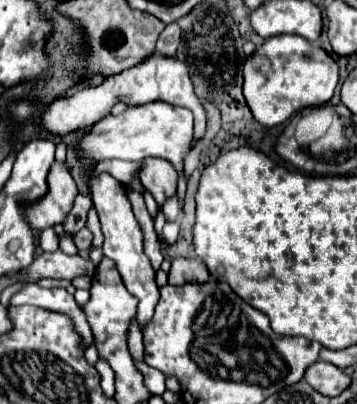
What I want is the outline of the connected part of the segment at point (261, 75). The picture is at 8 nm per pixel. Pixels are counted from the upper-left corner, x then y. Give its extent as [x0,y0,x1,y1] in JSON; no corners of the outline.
[244,34,338,126]

